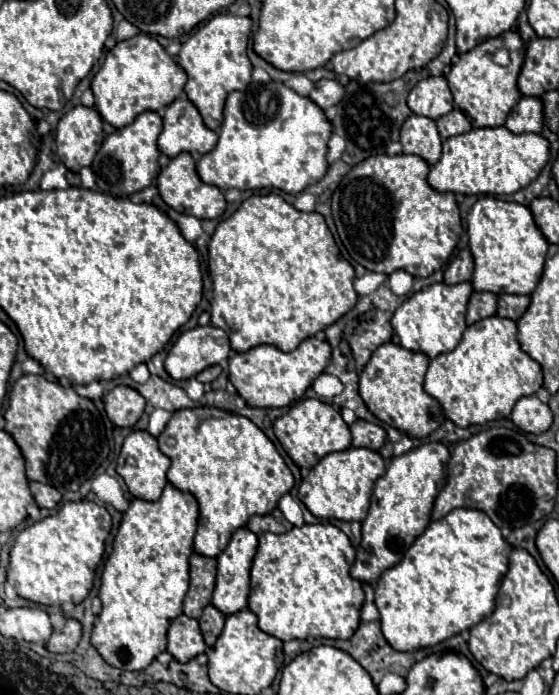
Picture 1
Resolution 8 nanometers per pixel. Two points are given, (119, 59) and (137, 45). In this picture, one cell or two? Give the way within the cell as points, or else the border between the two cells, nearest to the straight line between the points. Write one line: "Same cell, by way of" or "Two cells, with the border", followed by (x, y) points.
Same cell, by way of (138, 66)

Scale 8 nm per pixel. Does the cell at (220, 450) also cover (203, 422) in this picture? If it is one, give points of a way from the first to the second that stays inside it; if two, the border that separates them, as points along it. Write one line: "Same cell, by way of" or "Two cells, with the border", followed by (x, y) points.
Same cell, by way of (219, 450)

